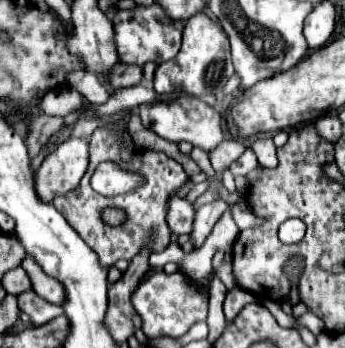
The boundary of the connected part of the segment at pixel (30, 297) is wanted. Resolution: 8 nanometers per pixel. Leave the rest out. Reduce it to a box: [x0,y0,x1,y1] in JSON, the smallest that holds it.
[17,289,63,327]

